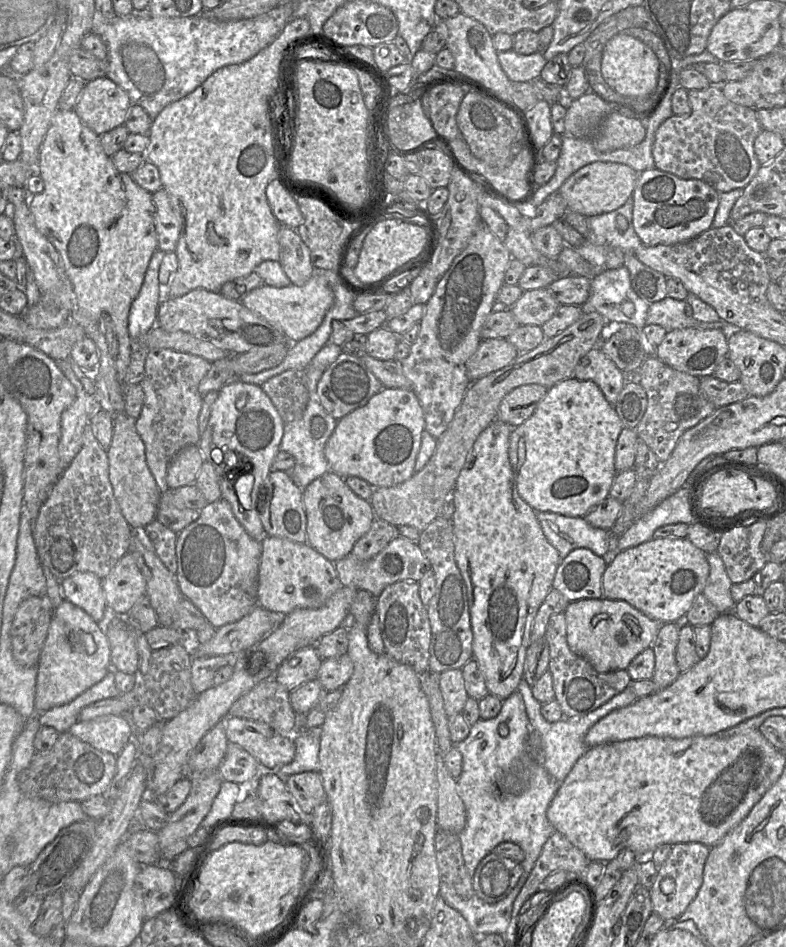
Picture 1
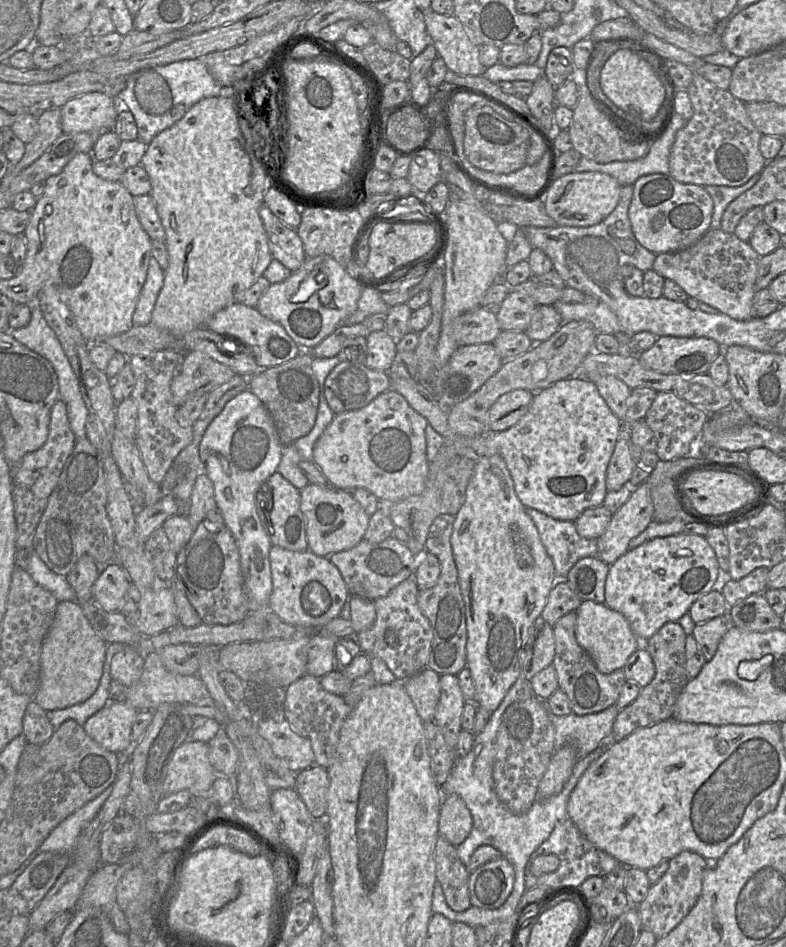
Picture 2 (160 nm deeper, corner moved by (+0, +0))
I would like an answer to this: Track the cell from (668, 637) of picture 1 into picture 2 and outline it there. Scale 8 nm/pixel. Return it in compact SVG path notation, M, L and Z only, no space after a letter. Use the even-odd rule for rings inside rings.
M676 621L665 623L650 638L642 642L653 660L655 676L641 689L634 702L620 710L613 725L610 742L619 742L638 729L672 718L674 705L689 681L686 672L685 639L684 630Z

